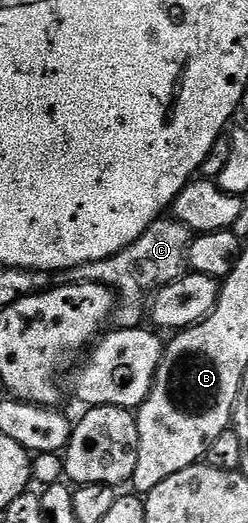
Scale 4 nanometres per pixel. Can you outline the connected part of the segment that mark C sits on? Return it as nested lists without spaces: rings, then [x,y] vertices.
[[[161,217],[150,228],[146,228],[146,232],[142,232],[142,236],[134,240],[134,244],[130,244],[122,252],[106,260],[98,260],[67,271],[67,281],[72,284],[97,282],[107,286],[118,295],[118,302],[122,307],[119,311],[119,325],[123,328],[140,326],[143,318],[144,321],[146,318],[144,294],[155,295],[160,287],[169,286],[171,282],[177,282],[181,278],[188,266],[188,245],[192,243],[193,237],[193,231],[176,221],[175,217]]]

